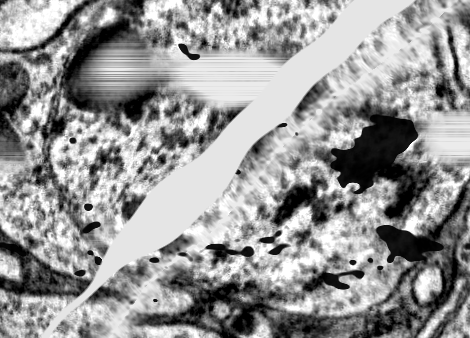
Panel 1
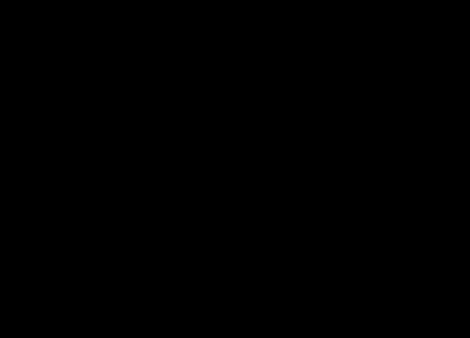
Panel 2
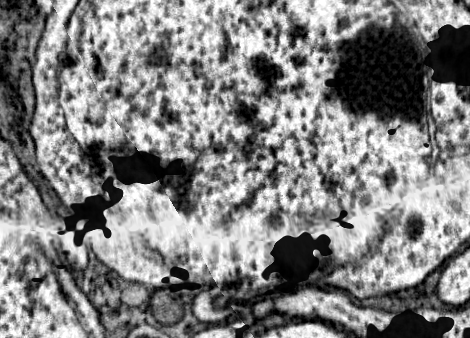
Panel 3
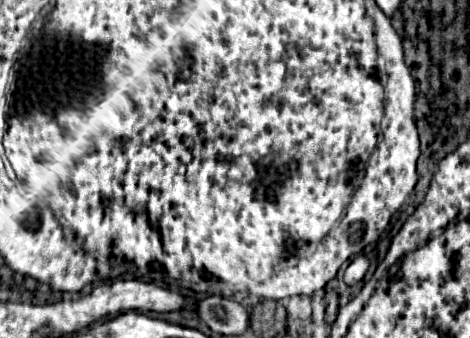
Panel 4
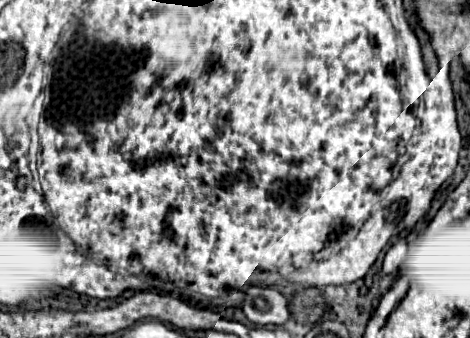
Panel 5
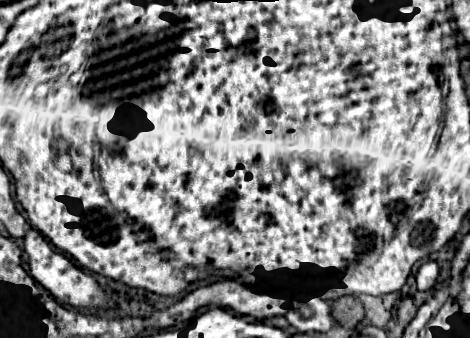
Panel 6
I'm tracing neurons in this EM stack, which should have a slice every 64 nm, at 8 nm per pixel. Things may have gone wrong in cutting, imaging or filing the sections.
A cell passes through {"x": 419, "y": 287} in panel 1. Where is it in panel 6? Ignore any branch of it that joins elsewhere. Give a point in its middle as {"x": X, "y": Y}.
{"x": 426, "y": 280}

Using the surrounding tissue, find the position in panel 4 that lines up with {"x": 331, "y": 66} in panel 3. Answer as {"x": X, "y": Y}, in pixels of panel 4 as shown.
{"x": 107, "y": 66}

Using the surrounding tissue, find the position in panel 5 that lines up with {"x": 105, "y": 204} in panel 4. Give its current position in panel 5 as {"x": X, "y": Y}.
{"x": 123, "y": 223}

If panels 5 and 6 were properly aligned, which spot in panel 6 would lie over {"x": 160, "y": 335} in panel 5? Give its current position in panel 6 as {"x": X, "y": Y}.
{"x": 219, "y": 323}

